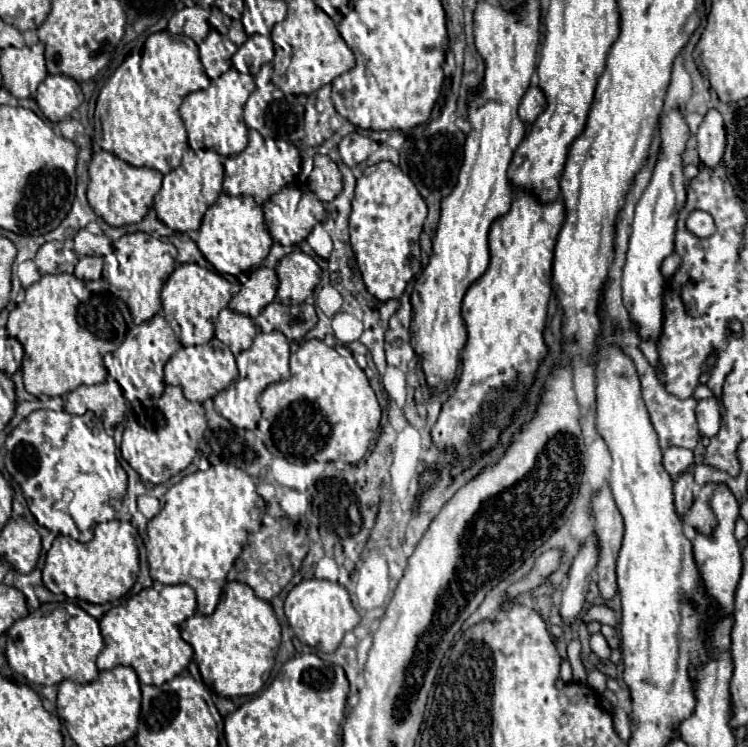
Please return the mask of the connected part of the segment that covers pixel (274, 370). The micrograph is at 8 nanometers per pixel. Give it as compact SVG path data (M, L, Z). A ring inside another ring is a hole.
M260 331L254 337L254 343L250 349L242 351L236 357L238 369L240 369L240 379L236 381L234 389L236 395L232 399L226 397L214 397L214 407L220 415L224 415L232 425L240 427L240 429L256 429L258 421L260 421L260 409L258 409L258 395L276 381L282 379L290 379L290 369L288 369L288 359L290 359L290 347L284 335L280 335L280 331L270 331L264 333Z

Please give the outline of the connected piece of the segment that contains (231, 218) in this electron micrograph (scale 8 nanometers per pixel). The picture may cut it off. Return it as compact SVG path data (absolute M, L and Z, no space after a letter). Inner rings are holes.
M222 193L206 211L202 219L202 227L198 231L198 249L210 261L210 265L222 273L231 284L237 284L238 279L233 275L240 275L252 267L258 267L272 247L272 237L264 223L262 207L250 197L232 197Z

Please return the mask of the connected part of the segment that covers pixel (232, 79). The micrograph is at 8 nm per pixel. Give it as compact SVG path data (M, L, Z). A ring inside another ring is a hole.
M234 67L214 79L208 89L190 93L180 107L182 121L188 131L188 144L193 150L212 149L220 155L236 155L248 145L248 127L242 121L242 107L256 89L254 77L238 73Z

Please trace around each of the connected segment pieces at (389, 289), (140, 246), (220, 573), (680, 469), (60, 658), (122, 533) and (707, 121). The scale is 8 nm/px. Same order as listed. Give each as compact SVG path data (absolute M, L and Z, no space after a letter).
M390 161L366 167L356 183L350 213L350 243L370 295L378 301L398 299L408 281L420 273L418 237L426 219L426 203L414 183Z
M142 231L120 237L113 248L112 254L104 257L102 278L109 283L109 291L128 305L133 322L144 323L162 309L160 291L174 271L176 249L174 245L164 243Z
M228 465L210 467L208 471L196 471L186 475L182 481L178 481L166 491L164 499L166 499L164 507L148 523L144 538L150 577L160 581L162 585L176 585L176 583L190 585L198 595L200 613L212 615L218 605L222 587L226 585L226 575L234 565L236 557L242 553L248 533L260 529L262 525L260 515L266 513L266 503L256 493L256 483L252 481L252 477L240 471L238 467Z
M670 447L664 451L664 469L670 473L670 477L680 477L682 473L686 473L690 469L690 465L694 463L694 455L690 449L682 449L682 447Z
M44 603L8 629L6 659L10 667L34 685L56 685L64 679L90 683L98 677L96 657L104 649L98 621L74 603Z
M126 521L100 523L94 531L94 539L86 545L74 541L68 535L58 535L47 552L42 581L45 587L58 595L64 593L68 599L82 599L90 603L110 603L124 597L138 577L138 547L136 529Z
M710 109L706 113L696 139L698 139L700 163L708 169L720 165L726 147L726 129L724 129L722 115L716 109Z

